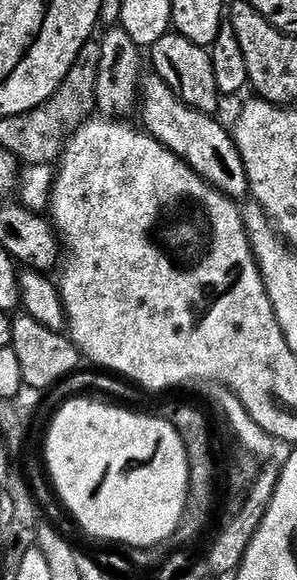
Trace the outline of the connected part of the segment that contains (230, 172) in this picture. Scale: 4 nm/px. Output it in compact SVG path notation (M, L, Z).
M156 75L143 76L140 82L140 113L141 109L141 124L145 132L187 161L208 184L231 199L245 198L249 194L250 184L244 171L244 159L240 159L231 130L227 126L225 129L217 121L217 116L201 113L186 105L174 94L172 87L168 87L168 83Z

